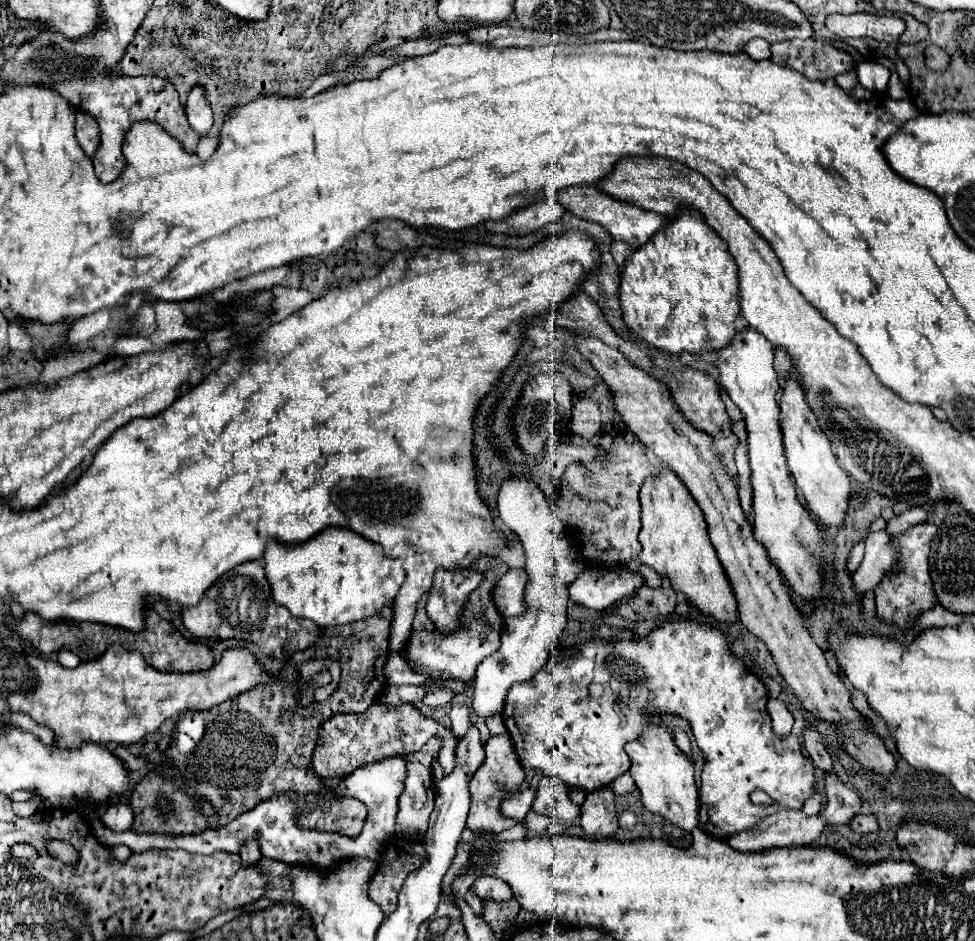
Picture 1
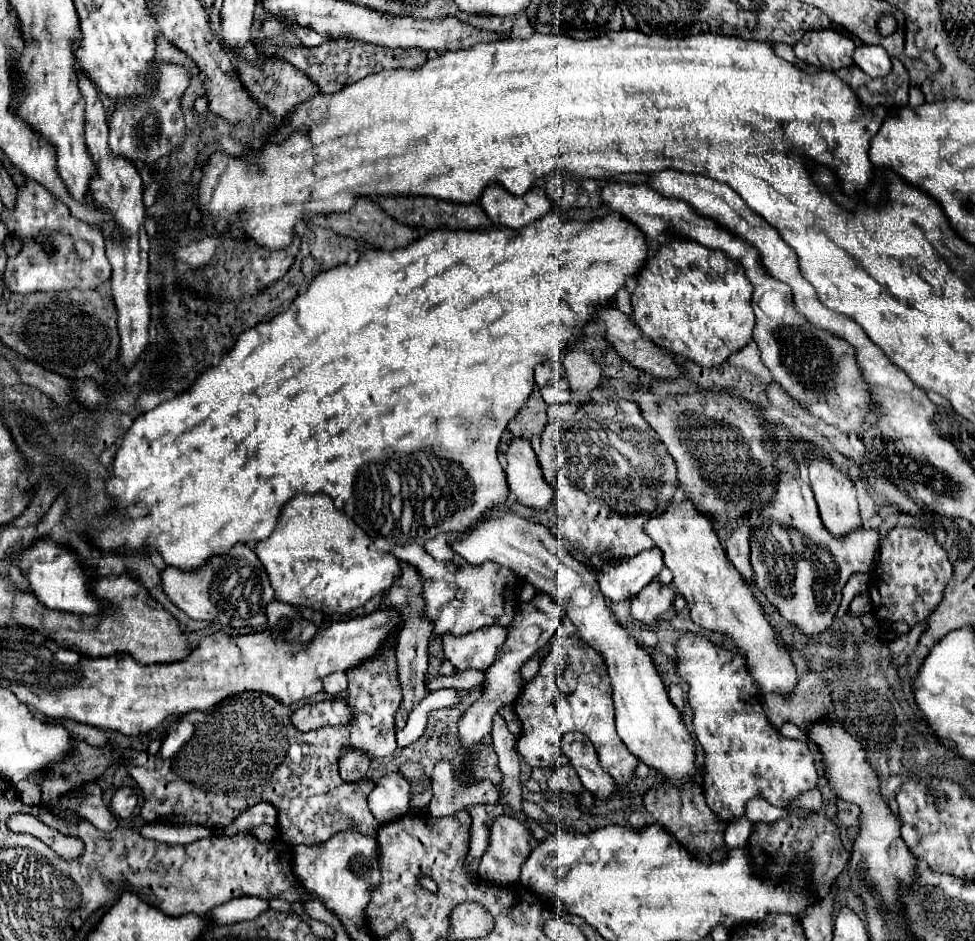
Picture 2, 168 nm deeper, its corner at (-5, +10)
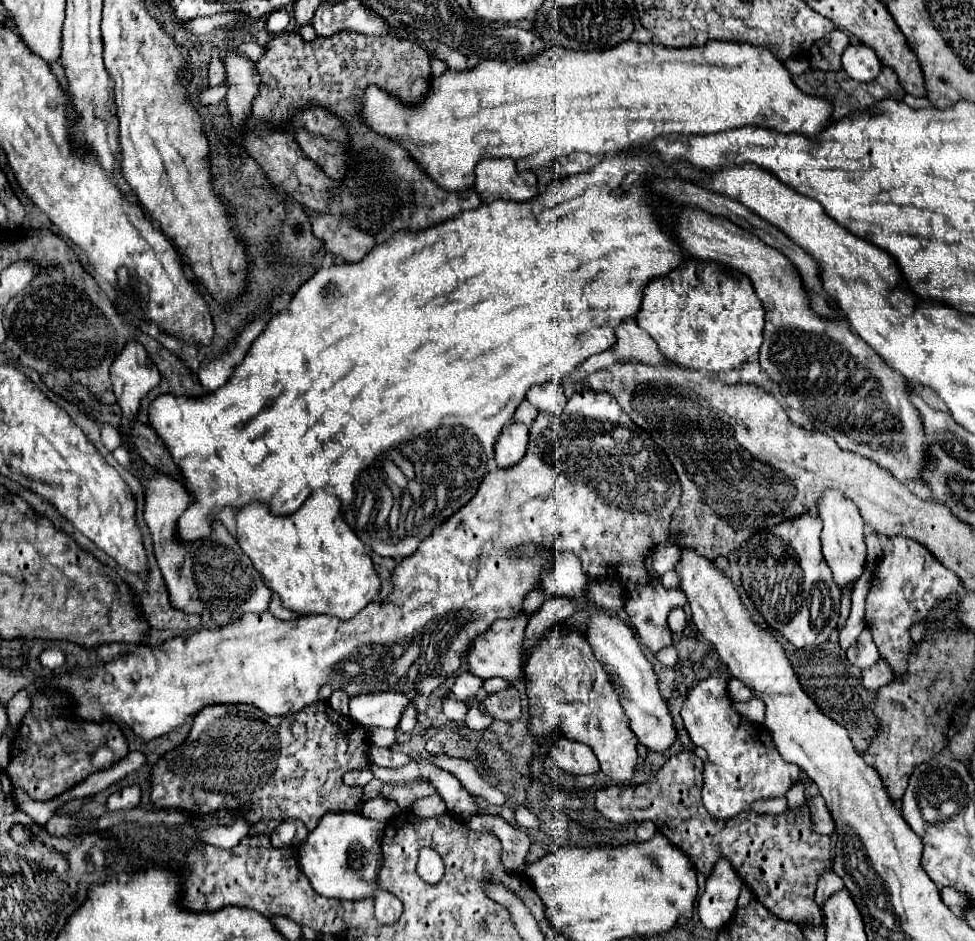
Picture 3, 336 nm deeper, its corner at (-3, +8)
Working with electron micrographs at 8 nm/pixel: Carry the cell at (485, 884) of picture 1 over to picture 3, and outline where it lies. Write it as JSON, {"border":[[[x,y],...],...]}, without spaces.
{"border":[[[475,815],[473,819],[467,821],[467,825],[473,831],[489,831],[501,841],[501,863],[507,873],[521,873],[525,865],[525,857],[529,853],[531,839],[529,835],[519,829],[509,825],[503,817],[499,815]]]}

